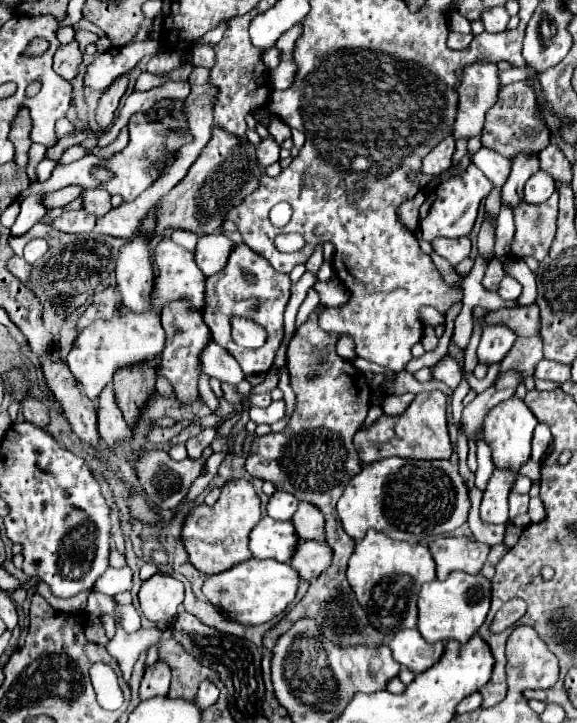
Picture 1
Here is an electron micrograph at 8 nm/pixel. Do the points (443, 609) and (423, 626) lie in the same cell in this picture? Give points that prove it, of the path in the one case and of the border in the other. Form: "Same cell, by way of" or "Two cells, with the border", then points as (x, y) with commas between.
Same cell, by way of (434, 620)

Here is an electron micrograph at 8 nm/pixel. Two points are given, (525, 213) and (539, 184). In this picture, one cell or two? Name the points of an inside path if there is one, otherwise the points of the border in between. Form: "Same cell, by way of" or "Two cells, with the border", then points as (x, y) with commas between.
Two cells, with the border (523, 201), (527, 202), (528, 204), (533, 204), (534, 206), (537, 206), (546, 203), (550, 199), (550, 196), (552, 196), (552, 194), (556, 190)

